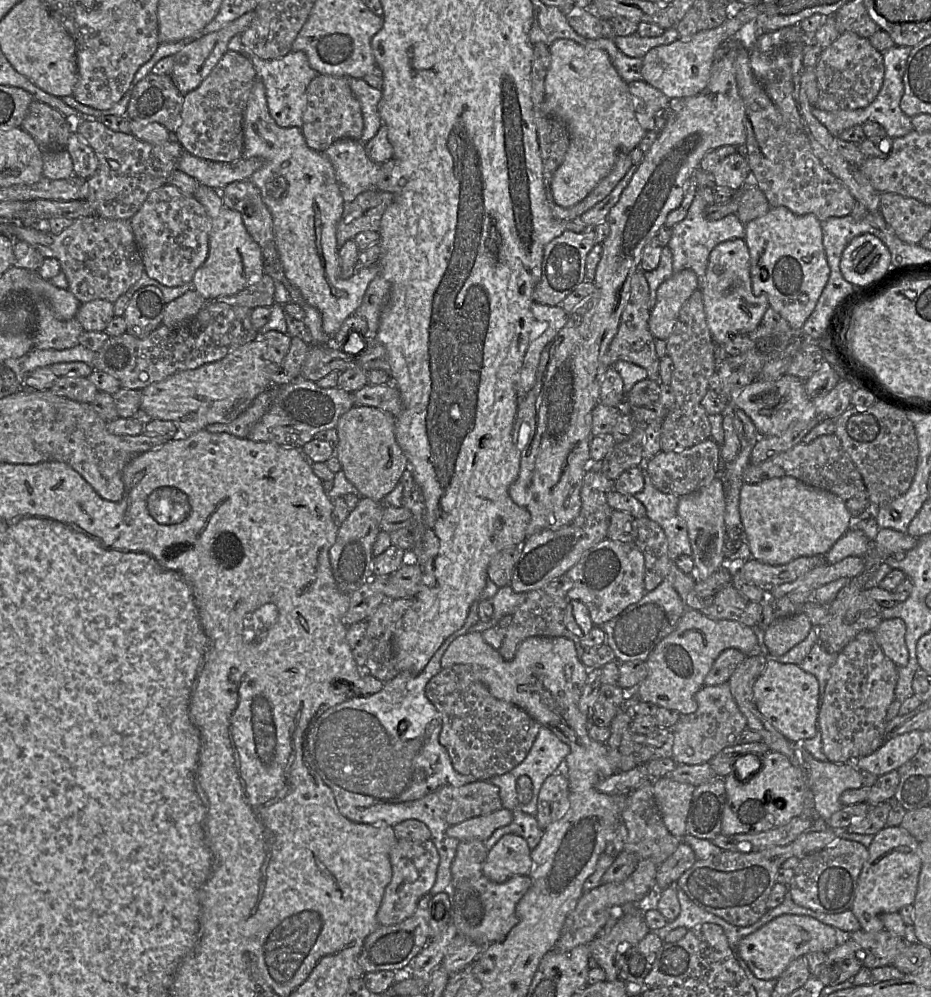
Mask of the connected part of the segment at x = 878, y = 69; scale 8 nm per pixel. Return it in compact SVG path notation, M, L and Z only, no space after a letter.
M844 32L822 51L815 74L819 96L814 107L829 112L865 108L875 100L883 84L883 53L876 50L868 38Z

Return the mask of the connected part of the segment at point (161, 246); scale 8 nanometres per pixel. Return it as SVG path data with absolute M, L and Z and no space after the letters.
M171 184L163 185L148 195L141 208L130 219L131 229L141 254L144 272L153 280L167 287L191 283L194 273L209 255L209 218L205 208L194 195L186 194Z

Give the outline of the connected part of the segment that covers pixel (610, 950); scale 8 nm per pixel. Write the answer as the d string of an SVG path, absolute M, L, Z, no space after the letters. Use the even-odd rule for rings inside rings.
M641 906L636 913L623 913L608 934L596 936L588 944L591 958L606 973L606 981L619 980L620 955L640 942L650 931Z

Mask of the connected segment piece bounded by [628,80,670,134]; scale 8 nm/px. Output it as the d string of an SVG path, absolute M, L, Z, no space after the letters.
M643 80L632 81L628 83L629 92L633 97L633 105L634 99L643 100L645 103L645 112L643 113L635 113L636 118L643 129L646 131L656 131L658 134L664 129L666 125L666 120L668 118L667 110L664 111L668 107L669 98L665 96L660 90L655 87L647 84Z

